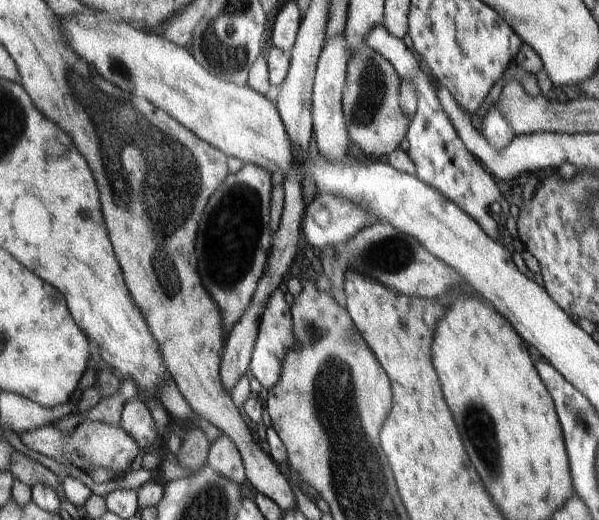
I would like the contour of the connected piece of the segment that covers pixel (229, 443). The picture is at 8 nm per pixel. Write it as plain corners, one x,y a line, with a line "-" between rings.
224,433
211,443
207,465
222,477
228,477
228,481
234,481
238,485
242,485
247,479
240,452
232,439

